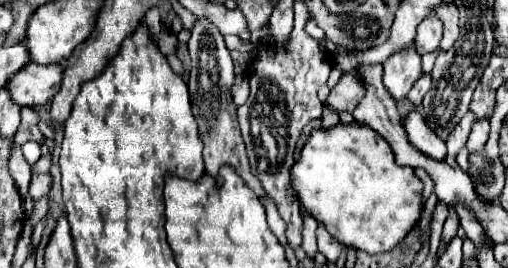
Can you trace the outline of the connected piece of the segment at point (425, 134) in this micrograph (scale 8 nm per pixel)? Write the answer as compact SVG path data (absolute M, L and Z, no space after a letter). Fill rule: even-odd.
M413 109L409 113L409 117L405 119L405 131L409 141L427 157L435 159L435 161L443 161L447 157L447 147L445 141L441 141L423 121L423 117Z

